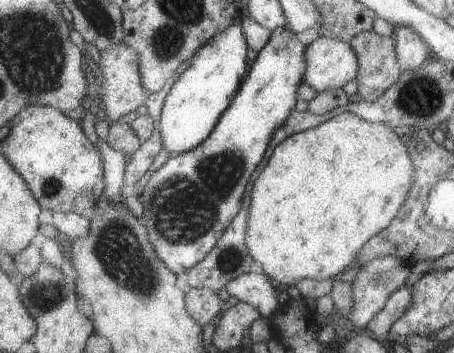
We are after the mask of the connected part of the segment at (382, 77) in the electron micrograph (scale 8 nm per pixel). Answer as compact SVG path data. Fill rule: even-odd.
M374 31L360 32L357 36L354 36L350 44L358 52L360 62L360 71L357 78L355 78L359 83L360 92L359 96L355 98L363 98L369 102L378 101L383 96L383 93L389 90L402 77L403 70L398 59L395 36L384 37L376 34Z

